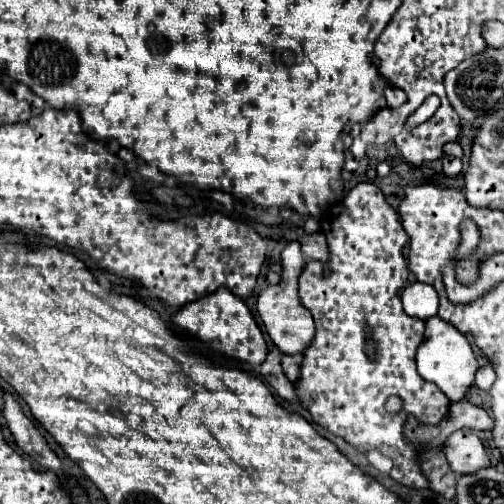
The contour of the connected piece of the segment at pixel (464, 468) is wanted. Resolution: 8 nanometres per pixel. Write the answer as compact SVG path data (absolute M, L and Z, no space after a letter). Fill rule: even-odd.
M456 430L454 434L450 434L442 452L446 454L448 466L456 474L470 474L490 466L484 444L472 430Z

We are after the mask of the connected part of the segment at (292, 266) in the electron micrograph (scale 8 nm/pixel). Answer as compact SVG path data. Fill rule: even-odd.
M290 242L282 252L282 282L274 286L272 292L260 292L258 296L258 314L264 322L264 328L272 342L282 354L304 354L314 338L314 320L310 310L306 310L298 298L298 276L304 266L304 258L298 242Z

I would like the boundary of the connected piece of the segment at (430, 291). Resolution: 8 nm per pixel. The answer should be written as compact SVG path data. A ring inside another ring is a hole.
M414 282L404 288L402 306L408 316L426 320L430 316L436 316L436 312L438 312L438 294L436 294L434 286Z

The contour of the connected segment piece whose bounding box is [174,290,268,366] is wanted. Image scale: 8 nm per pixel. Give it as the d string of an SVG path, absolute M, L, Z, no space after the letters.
M216 290L214 294L208 294L208 296L200 298L198 302L190 302L190 304L182 306L180 312L174 316L174 322L180 328L196 334L200 340L214 342L218 346L216 348L218 352L222 352L230 358L236 358L240 362L246 362L250 366L260 366L268 354L266 340L264 340L254 316L250 314L250 309L243 299L234 296L230 290Z

